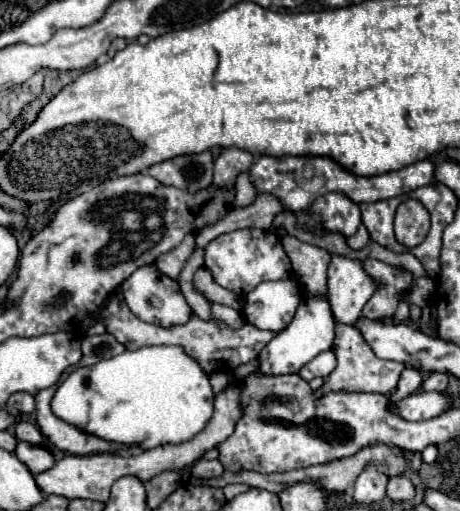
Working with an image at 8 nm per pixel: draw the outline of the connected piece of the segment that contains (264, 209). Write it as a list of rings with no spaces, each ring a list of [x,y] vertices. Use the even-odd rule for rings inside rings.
[[[259,194],[251,206],[231,208],[229,214],[225,218],[221,218],[215,226],[207,226],[201,232],[197,232],[195,242],[197,242],[197,246],[207,246],[217,236],[237,230],[237,228],[265,228],[265,230],[269,230],[269,226],[273,224],[273,218],[277,214],[281,214],[283,210],[285,210],[283,204],[279,204],[279,200],[275,200],[275,196]]]

